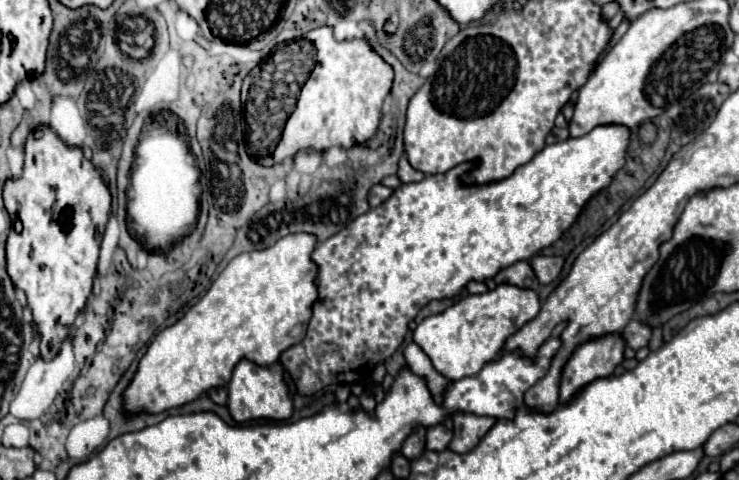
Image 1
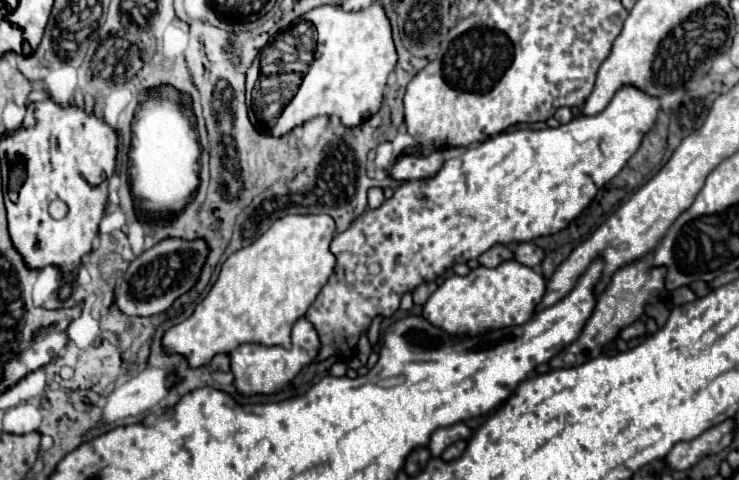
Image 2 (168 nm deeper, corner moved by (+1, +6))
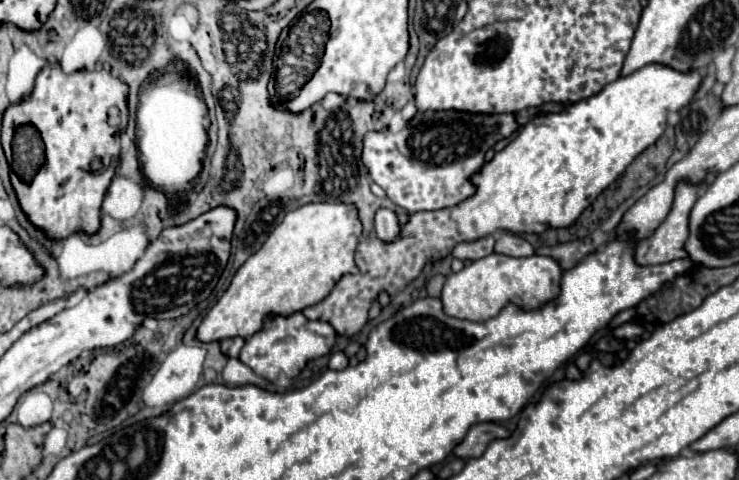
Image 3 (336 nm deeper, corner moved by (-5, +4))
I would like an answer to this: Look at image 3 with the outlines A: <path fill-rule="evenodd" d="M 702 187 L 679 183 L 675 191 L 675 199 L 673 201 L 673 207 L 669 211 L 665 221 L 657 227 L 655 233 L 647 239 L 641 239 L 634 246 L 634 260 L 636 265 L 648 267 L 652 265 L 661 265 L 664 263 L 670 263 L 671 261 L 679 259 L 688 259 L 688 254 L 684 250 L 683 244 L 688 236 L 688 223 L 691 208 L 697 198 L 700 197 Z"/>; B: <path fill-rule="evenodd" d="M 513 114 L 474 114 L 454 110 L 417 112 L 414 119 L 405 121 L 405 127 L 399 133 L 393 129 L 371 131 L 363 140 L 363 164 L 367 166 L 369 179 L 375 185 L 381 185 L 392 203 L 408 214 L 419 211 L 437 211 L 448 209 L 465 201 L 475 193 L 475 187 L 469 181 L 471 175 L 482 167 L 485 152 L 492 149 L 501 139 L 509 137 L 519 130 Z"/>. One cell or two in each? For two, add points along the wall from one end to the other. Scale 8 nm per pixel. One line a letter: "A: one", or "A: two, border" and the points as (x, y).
A: one
B: one

